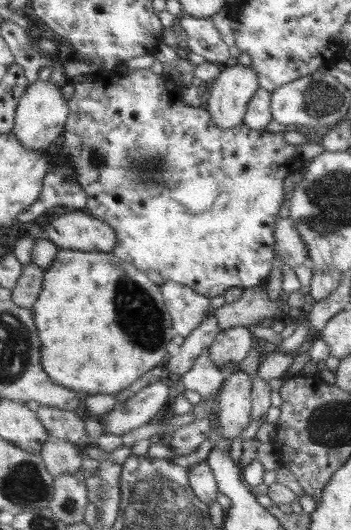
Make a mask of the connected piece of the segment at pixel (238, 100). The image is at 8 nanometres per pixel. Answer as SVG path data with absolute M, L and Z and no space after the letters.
M250 66L223 67L220 77L216 79L209 89L210 97L208 98L207 109L211 113L213 122L217 123L219 128L235 128L244 122L248 104L256 95L260 87L258 72Z

